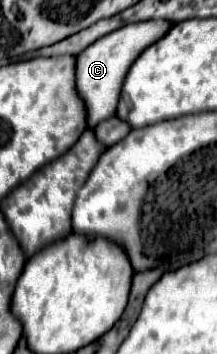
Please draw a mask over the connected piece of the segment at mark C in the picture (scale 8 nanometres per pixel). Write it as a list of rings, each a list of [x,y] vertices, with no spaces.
[[[156,20],[128,24],[128,26],[122,26],[120,30],[114,30],[112,34],[106,34],[104,38],[96,40],[94,44],[90,44],[86,50],[82,50],[76,56],[76,90],[86,108],[88,128],[94,128],[98,122],[114,116],[120,88],[122,88],[128,68],[142,54],[142,50],[148,48],[150,44],[154,44],[160,36],[164,36],[170,26],[172,26],[170,22],[156,22]]]

